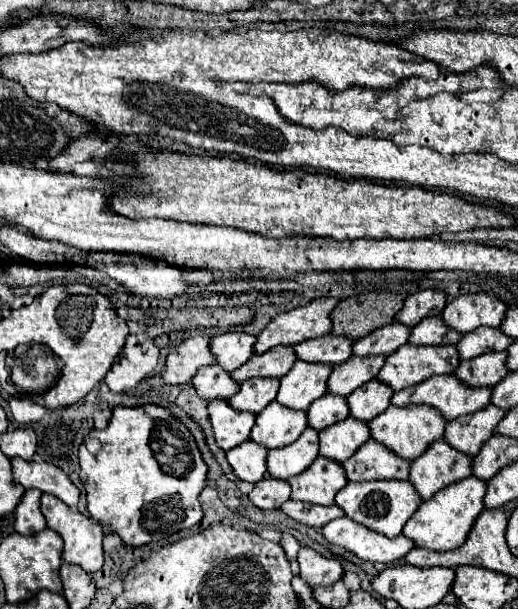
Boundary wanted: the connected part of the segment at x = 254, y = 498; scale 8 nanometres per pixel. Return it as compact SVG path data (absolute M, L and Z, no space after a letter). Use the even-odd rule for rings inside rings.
M268 476L254 484L254 490L248 498L260 510L274 510L290 498L290 486L284 480L274 480Z

